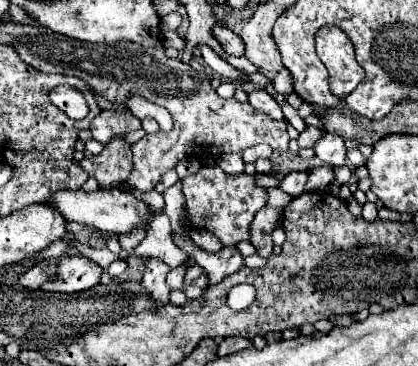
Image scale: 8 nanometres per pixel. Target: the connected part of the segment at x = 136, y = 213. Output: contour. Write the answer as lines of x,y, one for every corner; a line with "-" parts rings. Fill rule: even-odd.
100,188
94,192
58,190
52,198
46,200
46,204
60,210
64,220
68,220
68,222
78,222
78,224
84,224
88,228
96,228
96,230
102,230
108,234
126,234
136,226
146,228
146,220
154,218
148,204
144,204
136,196
122,192
118,188

